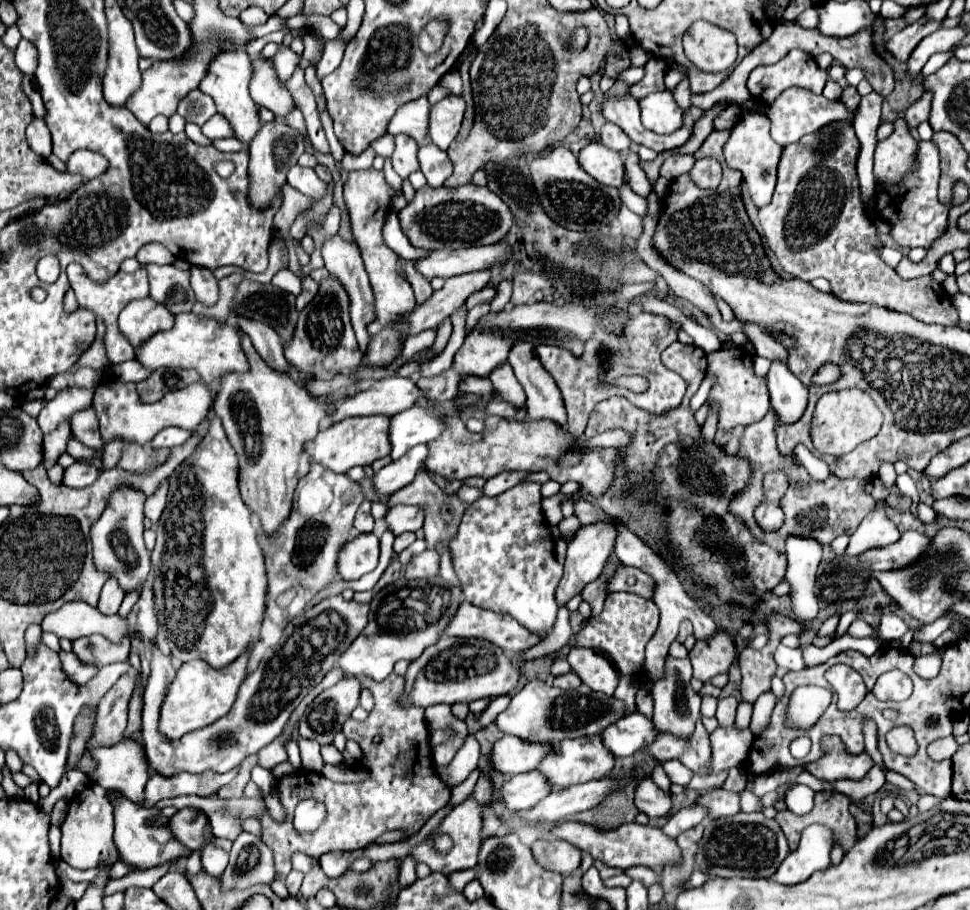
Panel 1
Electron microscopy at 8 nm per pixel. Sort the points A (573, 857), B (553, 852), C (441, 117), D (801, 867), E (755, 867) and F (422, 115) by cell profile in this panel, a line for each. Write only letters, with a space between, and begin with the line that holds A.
A B
C
D
E
F

